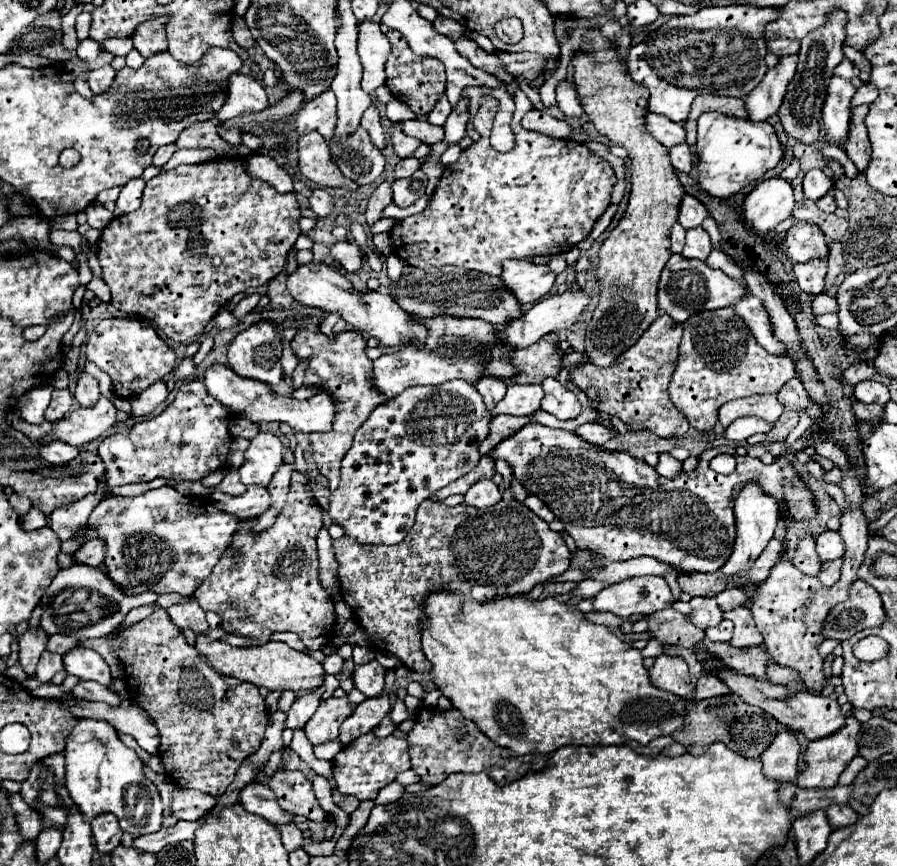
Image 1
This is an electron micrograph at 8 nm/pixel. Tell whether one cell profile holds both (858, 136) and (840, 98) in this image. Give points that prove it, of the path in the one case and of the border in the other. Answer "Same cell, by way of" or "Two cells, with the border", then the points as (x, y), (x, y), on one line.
Two cells, with the border (842, 145), (842, 143), (844, 143), (849, 133), (851, 110)

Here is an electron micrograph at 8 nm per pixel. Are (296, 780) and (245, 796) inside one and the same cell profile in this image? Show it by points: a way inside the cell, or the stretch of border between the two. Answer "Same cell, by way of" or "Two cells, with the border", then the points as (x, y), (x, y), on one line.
Two cells, with the border (256, 782), (263, 783), (272, 789), (275, 793), (277, 804), (280, 804), (282, 809), (294, 815)

